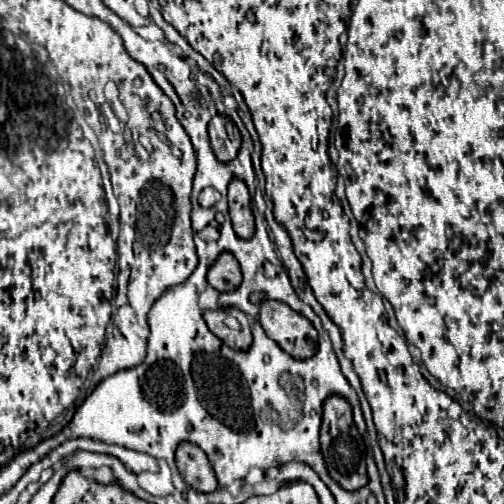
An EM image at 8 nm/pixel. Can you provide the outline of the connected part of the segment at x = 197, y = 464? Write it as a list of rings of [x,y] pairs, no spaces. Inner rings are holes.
[[[188,442],[180,444],[180,448],[176,450],[176,466],[178,466],[184,482],[188,486],[196,488],[198,492],[208,494],[218,488],[216,474],[212,472],[210,462],[200,448],[196,448]]]

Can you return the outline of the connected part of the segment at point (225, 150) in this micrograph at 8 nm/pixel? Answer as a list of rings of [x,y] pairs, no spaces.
[[[216,114],[210,124],[208,124],[210,140],[212,140],[212,150],[220,162],[232,162],[240,150],[240,132],[236,124],[222,114]]]

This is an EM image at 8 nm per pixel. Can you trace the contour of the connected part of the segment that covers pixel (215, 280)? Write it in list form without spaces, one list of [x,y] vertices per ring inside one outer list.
[[[228,252],[220,254],[216,264],[208,270],[208,284],[218,292],[232,292],[240,286],[242,272],[236,258]]]

